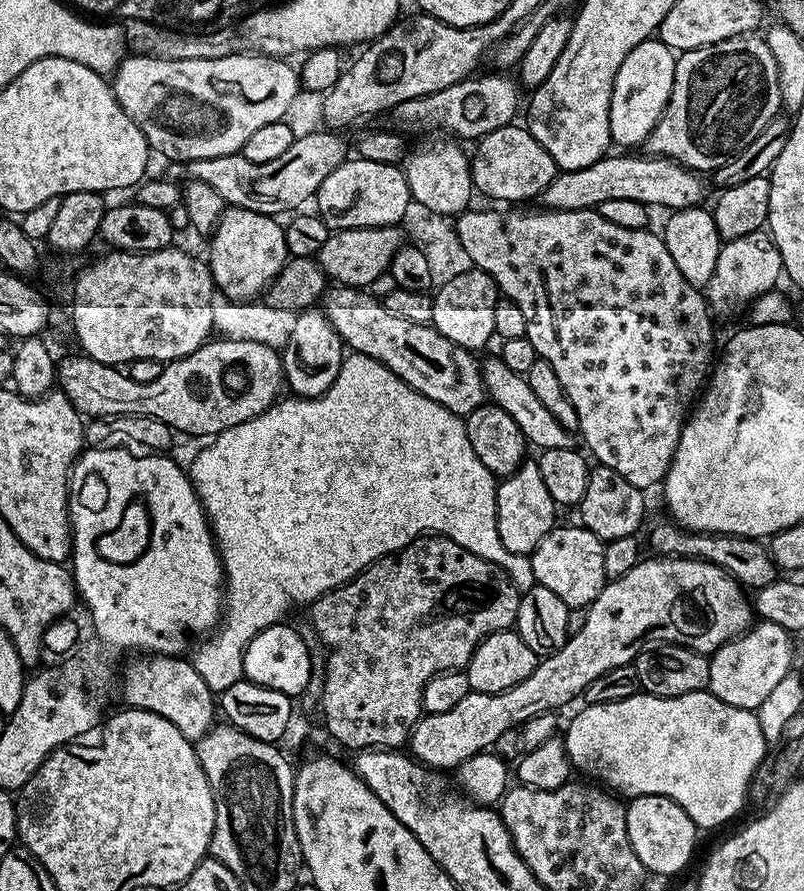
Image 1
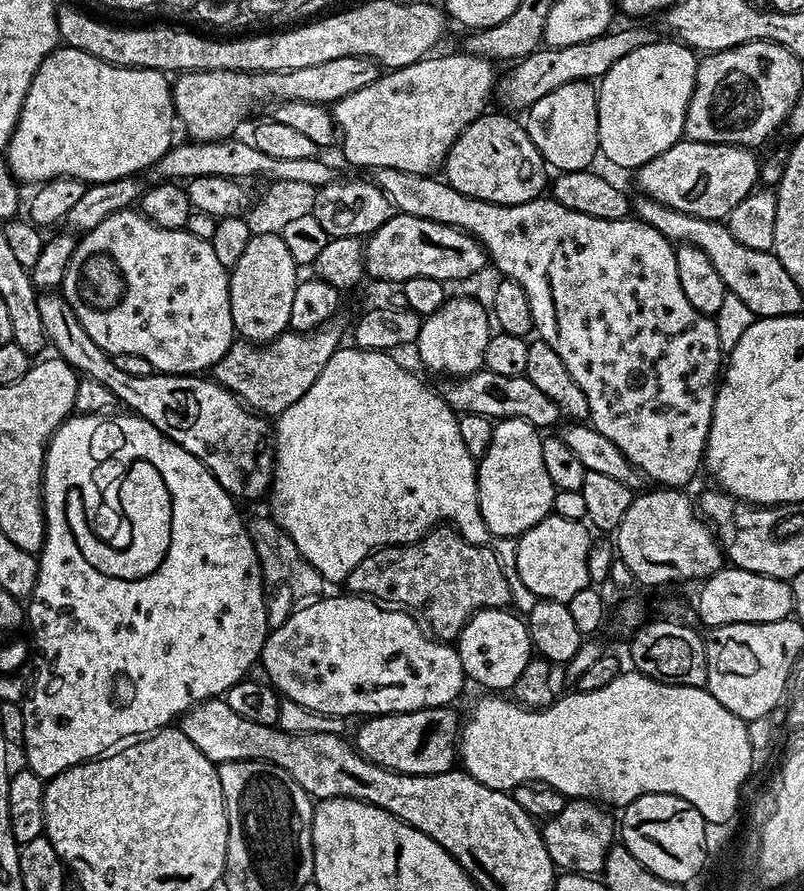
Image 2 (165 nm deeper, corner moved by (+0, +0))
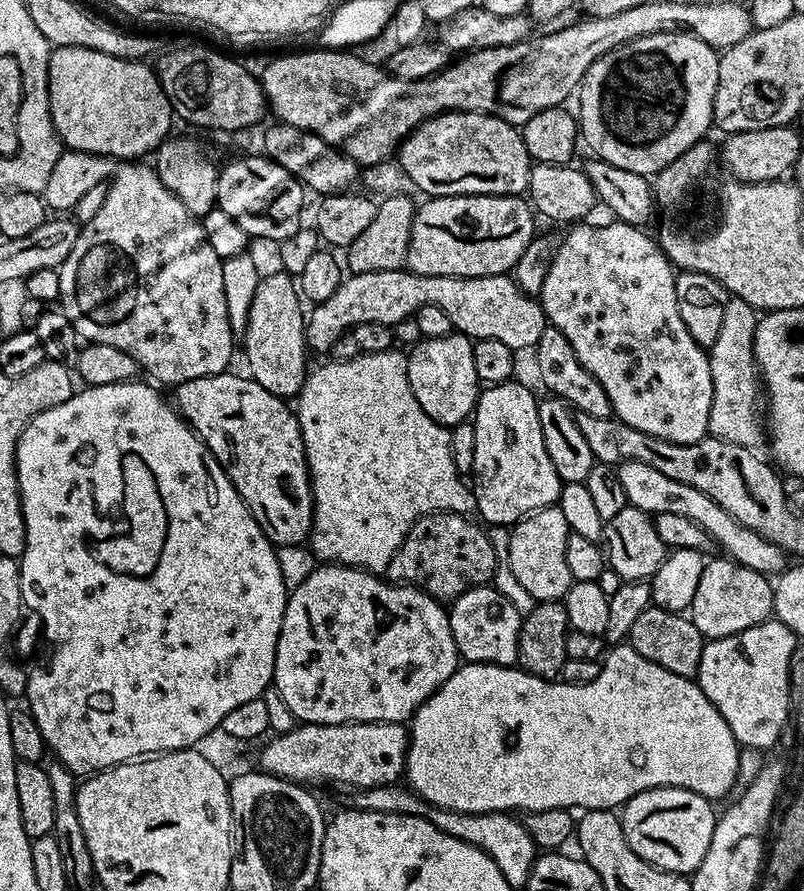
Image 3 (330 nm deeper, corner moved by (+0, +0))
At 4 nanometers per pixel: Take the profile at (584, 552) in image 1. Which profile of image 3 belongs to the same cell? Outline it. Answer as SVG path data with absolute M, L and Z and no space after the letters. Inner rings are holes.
M557 506L544 508L525 516L509 531L510 550L506 557L506 567L514 570L514 578L522 582L526 594L536 601L563 601L564 595L574 583L570 574L570 566L566 566L566 542L569 528L562 510Z

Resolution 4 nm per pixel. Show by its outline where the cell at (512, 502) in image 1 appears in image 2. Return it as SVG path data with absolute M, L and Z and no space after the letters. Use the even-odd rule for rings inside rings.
M521 416L495 421L490 446L486 454L478 460L476 481L480 519L486 522L493 537L518 538L523 532L530 530L530 526L538 526L538 522L553 515L553 504L558 489L554 486L554 482L550 482L550 473L542 462L542 436L536 427L523 420Z

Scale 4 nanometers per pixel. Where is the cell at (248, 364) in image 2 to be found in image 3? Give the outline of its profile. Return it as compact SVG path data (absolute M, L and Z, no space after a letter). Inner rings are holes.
M395 268L381 272L357 272L345 275L330 298L319 301L306 316L306 339L313 353L331 353L334 342L348 329L362 322L395 325L427 304L446 310L453 329L473 341L498 338L513 350L535 349L542 330L549 327L539 299L527 296L511 275L502 276L423 276Z

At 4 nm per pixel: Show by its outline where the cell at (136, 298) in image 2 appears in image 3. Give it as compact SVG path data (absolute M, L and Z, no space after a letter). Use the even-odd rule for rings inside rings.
M64 150L61 151L58 162L54 162L54 171L50 173L42 197L49 209L57 208L55 210L57 213L64 214L75 209L78 198L82 198L82 194L86 194L86 190L110 181L106 202L102 202L102 210L98 210L98 214L94 214L94 218L90 218L90 222L81 227L78 242L74 242L74 250L70 250L70 254L58 269L60 273L60 299L58 304L66 314L66 318L70 318L70 322L81 341L118 346L118 350L126 350L126 354L130 354L136 359L141 369L153 376L153 378L151 377L153 381L161 380L161 382L156 382L161 385L175 386L182 382L190 382L190 378L206 378L219 372L229 371L231 364L228 363L232 360L234 333L226 314L226 294L222 290L223 260L218 254L214 254L210 242L206 242L203 223L197 217L192 216L190 210L186 210L186 206L182 206L182 202L178 202L178 198L174 198L174 194L170 194L170 190L166 190L166 186L162 186L162 178L158 178L155 167L151 163L144 163L148 162L121 162L111 156L95 156L89 152Z

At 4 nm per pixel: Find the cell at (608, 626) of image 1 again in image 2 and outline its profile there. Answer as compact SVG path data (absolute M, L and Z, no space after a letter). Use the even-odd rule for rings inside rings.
M455 707L423 708L413 712L391 712L389 716L370 716L356 732L354 747L360 755L370 762L388 768L392 772L401 772L407 776L437 776L453 771L458 760L458 745L462 731L462 716L455 712Z

